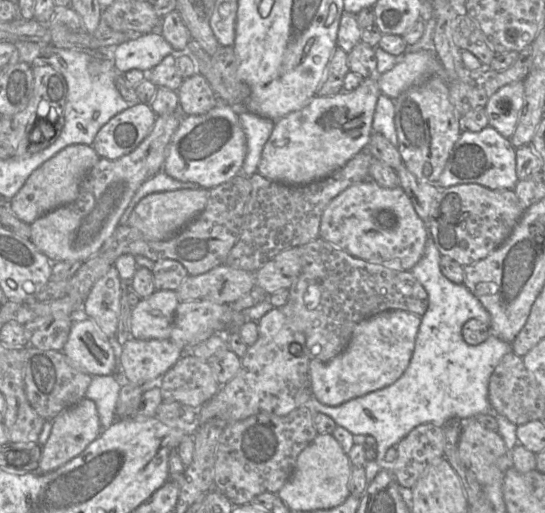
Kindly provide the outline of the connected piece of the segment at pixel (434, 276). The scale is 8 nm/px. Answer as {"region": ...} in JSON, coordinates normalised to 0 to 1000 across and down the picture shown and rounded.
{"region":[[[785,460],[776,501],[754,530],[785,571],[787,593],[772,618],[756,698],[736,735],[710,754],[620,791],[591,788],[574,770],[561,788],[576,805],[607,813],[618,830],[631,832],[648,850],[686,852],[692,864],[690,893],[670,906],[673,945],[697,914],[694,903],[705,897],[710,877],[728,869],[756,836],[772,827],[793,825],[813,832],[831,815],[855,821],[881,807],[895,807],[910,817],[912,842],[930,877],[938,879],[950,865],[949,830],[914,807],[895,778],[899,735],[923,694],[939,684],[939,669],[903,649],[883,671],[861,673],[853,667],[848,655],[851,632],[862,622],[875,622],[899,635],[899,612],[851,554],[831,552],[813,536],[807,505],[809,495],[794,464]]]}

